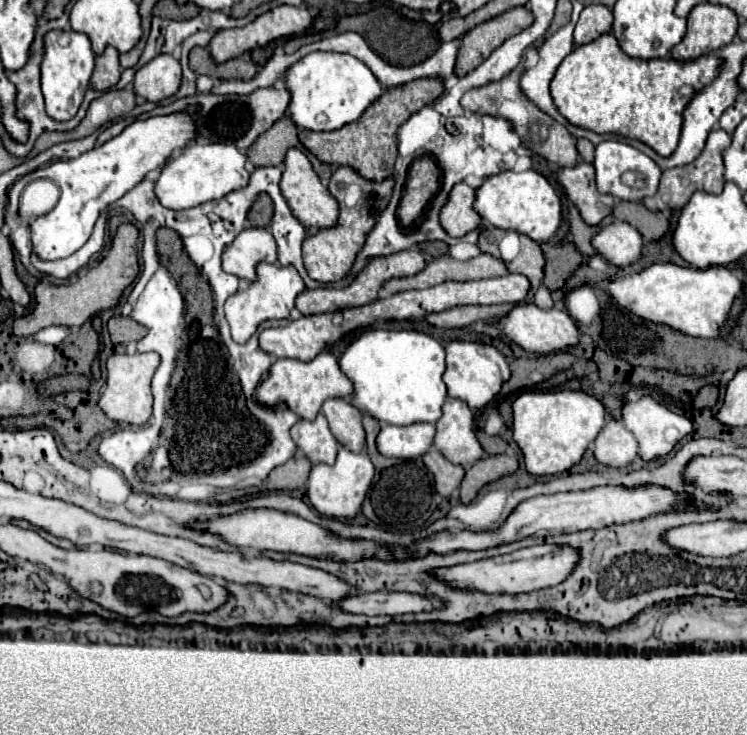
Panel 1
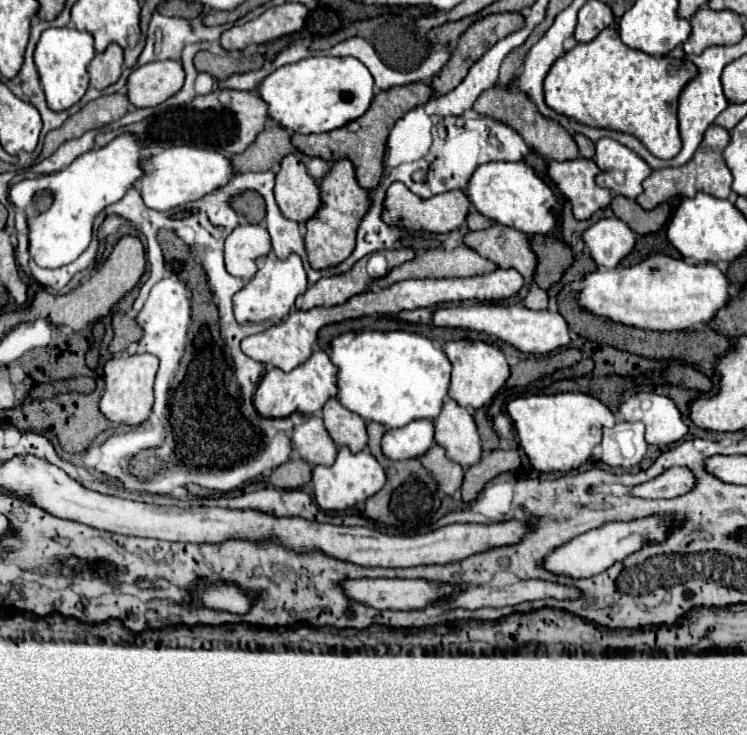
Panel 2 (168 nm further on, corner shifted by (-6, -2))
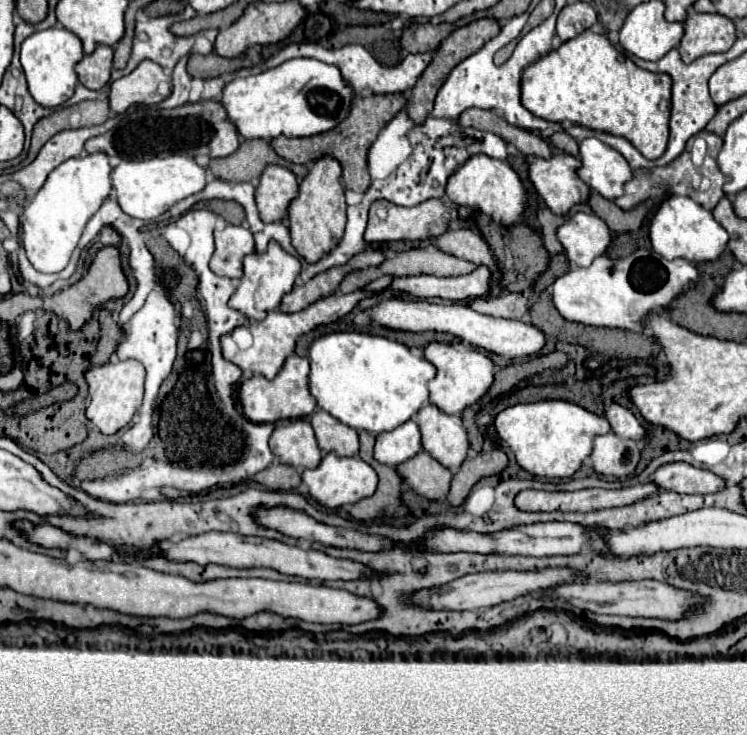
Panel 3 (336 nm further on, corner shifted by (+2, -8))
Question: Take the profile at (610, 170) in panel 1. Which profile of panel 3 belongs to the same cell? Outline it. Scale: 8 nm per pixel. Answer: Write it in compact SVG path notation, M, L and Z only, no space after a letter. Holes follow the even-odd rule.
M595 137L583 139L579 149L581 169L577 175L603 197L611 201L621 197L625 193L625 183L633 179L633 169L629 167L627 159Z

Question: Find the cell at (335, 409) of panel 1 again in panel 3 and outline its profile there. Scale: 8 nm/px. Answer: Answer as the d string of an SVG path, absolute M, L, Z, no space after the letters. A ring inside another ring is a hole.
M317 409L311 415L311 425L315 429L319 449L323 449L327 453L333 451L339 457L353 457L359 451L357 431L353 427L337 421L327 411Z

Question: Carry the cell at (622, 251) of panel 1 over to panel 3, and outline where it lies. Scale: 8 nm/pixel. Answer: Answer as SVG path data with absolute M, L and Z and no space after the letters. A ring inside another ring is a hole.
M577 213L567 219L559 229L557 237L565 247L569 261L575 267L587 267L595 257L603 255L611 245L611 231L605 221L599 221L595 213Z

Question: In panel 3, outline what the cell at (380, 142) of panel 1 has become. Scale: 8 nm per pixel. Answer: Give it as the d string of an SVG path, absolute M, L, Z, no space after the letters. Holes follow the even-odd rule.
M391 93L391 95L371 95L371 97L355 97L351 111L345 121L341 121L331 133L321 133L315 137L299 137L299 139L287 139L287 137L277 137L271 141L273 149L277 155L291 163L307 163L307 161L317 161L321 157L335 157L341 167L343 167L343 181L345 187L357 193L365 193L371 185L369 177L369 165L367 165L367 151L379 131L391 121L399 111L403 111L407 105L407 97L403 93Z

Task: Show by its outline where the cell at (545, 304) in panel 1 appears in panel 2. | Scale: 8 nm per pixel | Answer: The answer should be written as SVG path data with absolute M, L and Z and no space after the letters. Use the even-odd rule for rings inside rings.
M533 283L533 285L529 287L527 297L521 301L521 305L525 305L527 309L533 309L533 311L537 311L537 309L547 309L547 293Z

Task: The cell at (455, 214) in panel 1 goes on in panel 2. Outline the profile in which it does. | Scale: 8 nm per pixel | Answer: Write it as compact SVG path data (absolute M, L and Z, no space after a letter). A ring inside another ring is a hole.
M393 183L387 189L385 201L383 201L383 221L389 227L399 227L405 231L429 231L429 233L451 233L459 229L469 213L469 199L463 191L447 191L439 193L431 199L421 199L413 195L403 183Z

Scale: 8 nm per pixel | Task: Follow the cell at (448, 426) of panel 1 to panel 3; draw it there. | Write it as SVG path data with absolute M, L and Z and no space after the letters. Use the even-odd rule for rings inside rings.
M425 405L415 415L423 449L431 453L443 467L459 467L467 459L469 439L461 423L461 415L447 415L435 405Z

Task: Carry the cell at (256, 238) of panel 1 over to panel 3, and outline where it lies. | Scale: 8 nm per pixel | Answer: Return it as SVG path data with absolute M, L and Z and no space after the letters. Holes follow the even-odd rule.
M227 225L215 231L215 253L211 257L211 271L229 279L243 277L243 257L255 251L255 241L249 229L241 225Z

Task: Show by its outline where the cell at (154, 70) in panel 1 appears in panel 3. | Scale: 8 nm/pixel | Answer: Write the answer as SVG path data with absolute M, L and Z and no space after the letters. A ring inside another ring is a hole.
M143 61L133 73L111 83L109 105L115 113L125 113L131 105L157 105L171 95L171 89L173 85L171 85L171 77L167 75L167 71L163 71L163 67L155 65L153 61Z

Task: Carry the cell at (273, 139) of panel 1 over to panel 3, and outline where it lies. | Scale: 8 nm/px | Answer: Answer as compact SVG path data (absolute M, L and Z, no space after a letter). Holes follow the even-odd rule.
M245 139L233 155L221 157L221 159L211 159L209 169L213 171L215 177L219 177L223 181L251 181L251 179L259 177L263 173L263 169L271 163L291 169L297 179L303 179L309 173L307 165L295 165L295 163L289 163L283 157L279 157L273 151L271 143L265 139L251 139L251 141Z

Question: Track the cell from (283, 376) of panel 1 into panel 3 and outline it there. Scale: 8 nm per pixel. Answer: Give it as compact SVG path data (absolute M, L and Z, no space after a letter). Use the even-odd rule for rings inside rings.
M291 355L275 379L269 381L261 375L253 375L243 381L239 387L239 403L245 417L253 423L277 423L281 419L299 419L311 415L317 407L317 401L309 391L309 371L309 359Z

